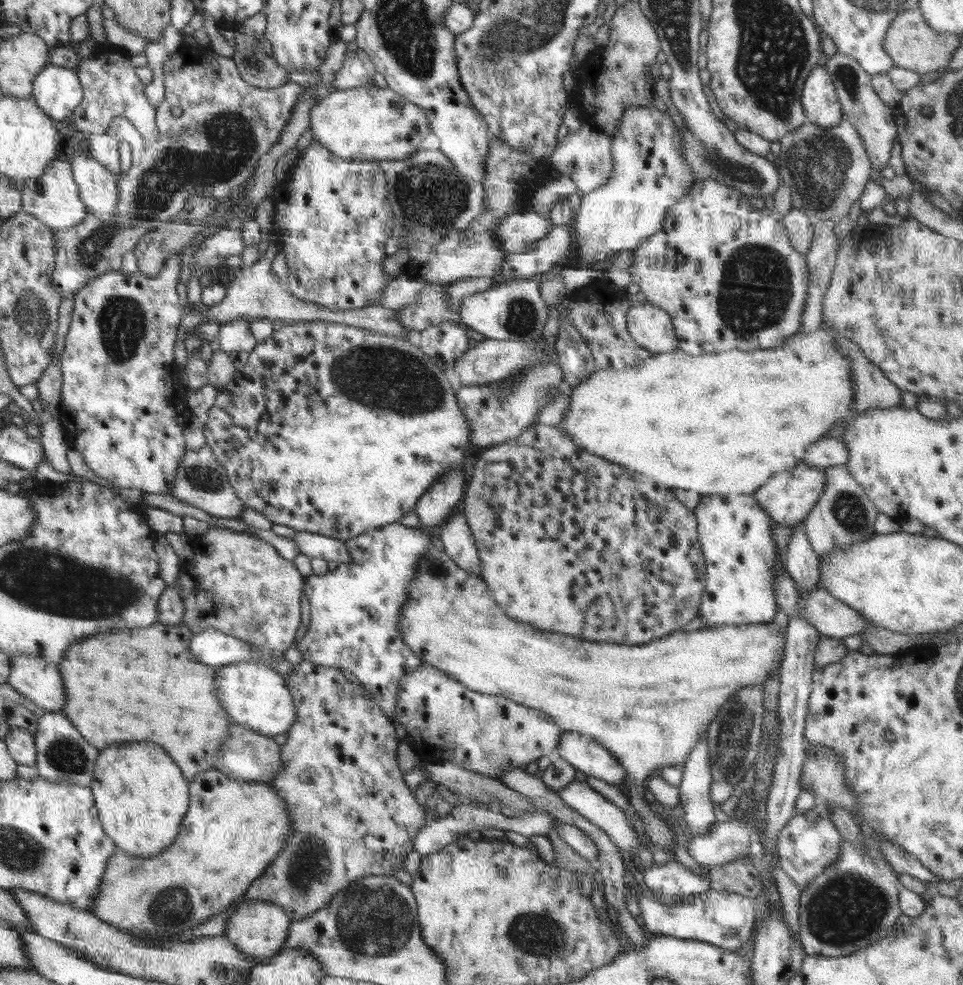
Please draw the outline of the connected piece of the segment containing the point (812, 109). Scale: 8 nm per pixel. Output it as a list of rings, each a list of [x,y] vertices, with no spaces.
[[[823,62],[806,78],[801,103],[809,122],[818,128],[836,126],[844,118],[833,78]]]

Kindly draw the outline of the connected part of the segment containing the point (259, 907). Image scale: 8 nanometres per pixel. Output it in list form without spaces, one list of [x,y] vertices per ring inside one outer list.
[[[244,901],[229,916],[228,925],[225,928],[225,936],[235,946],[242,950],[250,958],[254,958],[258,965],[266,964],[272,957],[281,952],[286,937],[289,936],[289,926],[292,919],[286,908],[264,901]]]

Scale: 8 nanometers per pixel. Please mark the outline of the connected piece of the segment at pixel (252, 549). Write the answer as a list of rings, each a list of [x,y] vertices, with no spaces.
[[[224,526],[209,528],[203,535],[188,536],[195,551],[189,561],[182,561],[177,576],[178,590],[185,606],[184,622],[193,634],[207,628],[221,630],[239,640],[249,642],[253,650],[265,662],[281,660],[284,652],[295,644],[296,634],[300,626],[300,596],[304,576],[294,568],[293,561],[284,560],[266,541],[258,539],[250,533],[232,532]]]

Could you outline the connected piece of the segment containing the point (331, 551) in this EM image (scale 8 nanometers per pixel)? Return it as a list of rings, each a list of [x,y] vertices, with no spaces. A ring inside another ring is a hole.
[[[295,530],[293,540],[300,549],[299,554],[304,554],[308,558],[323,558],[337,563],[349,563],[351,561],[344,541],[340,539]]]

